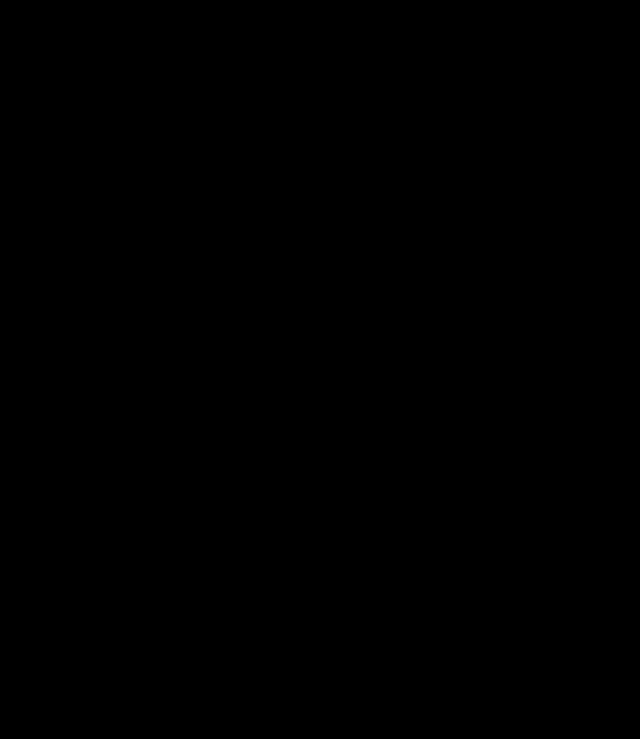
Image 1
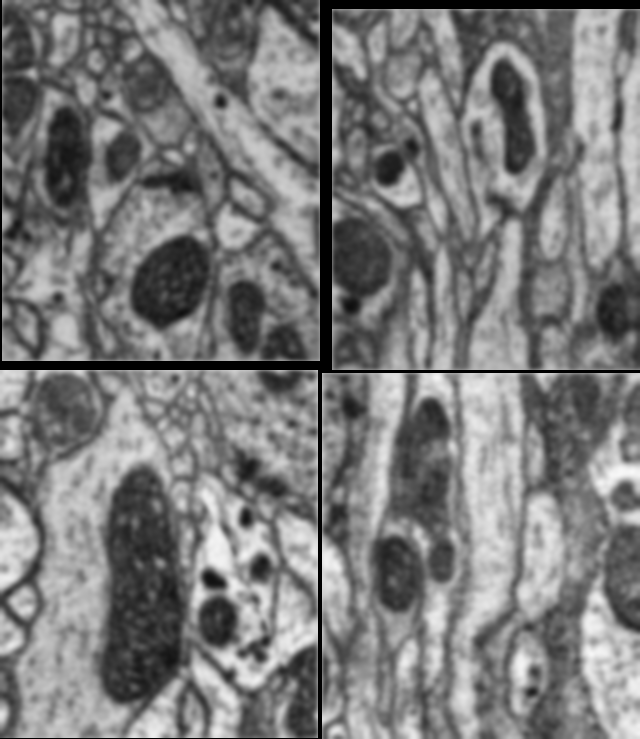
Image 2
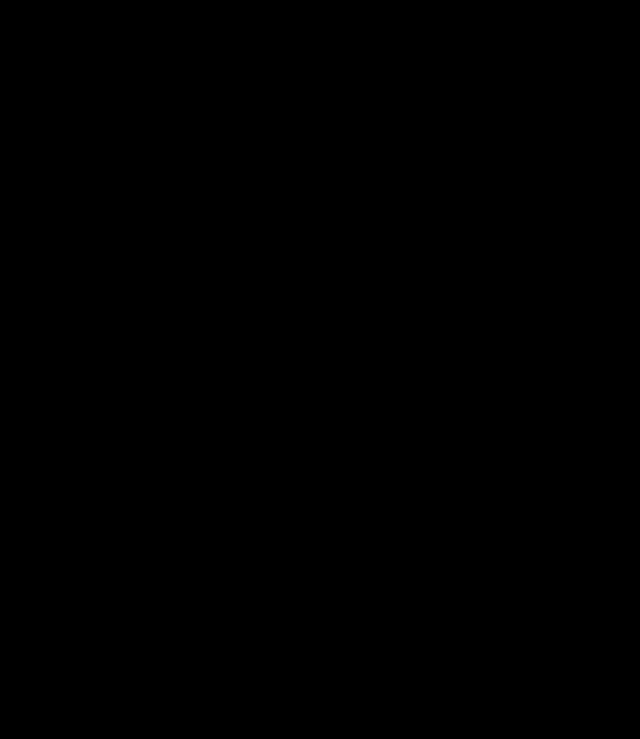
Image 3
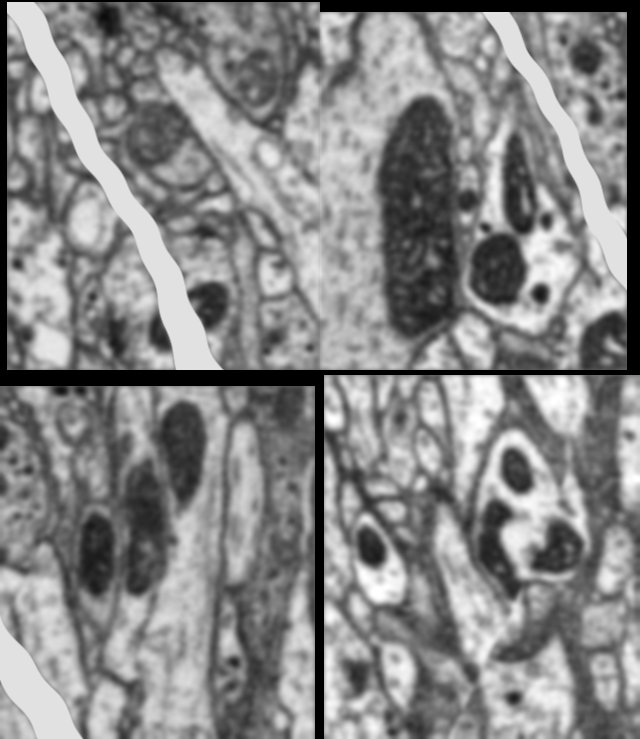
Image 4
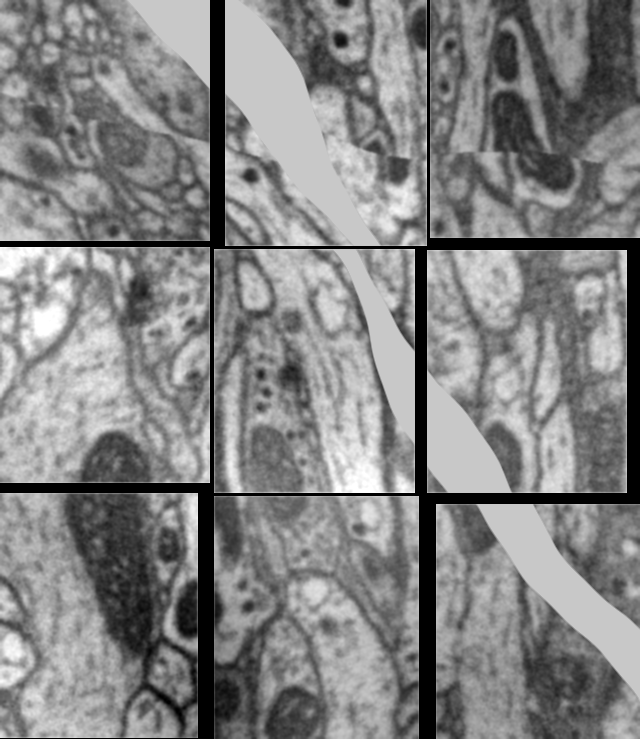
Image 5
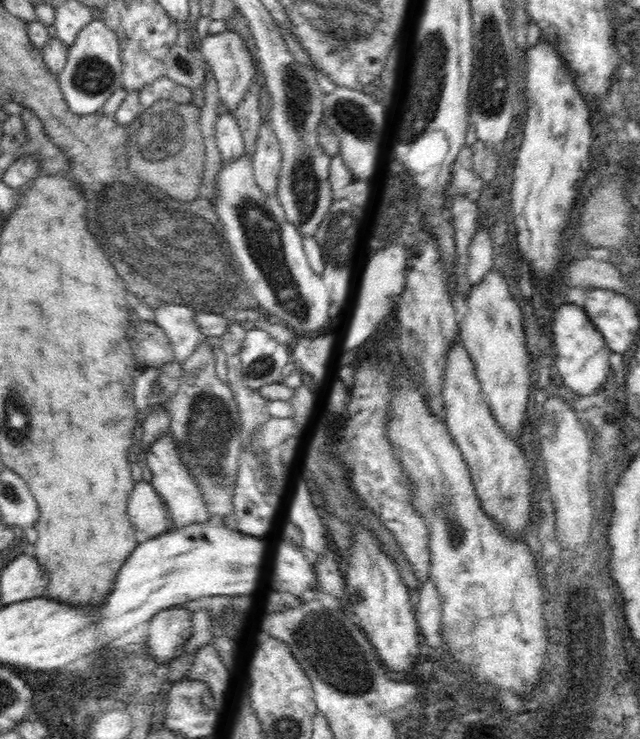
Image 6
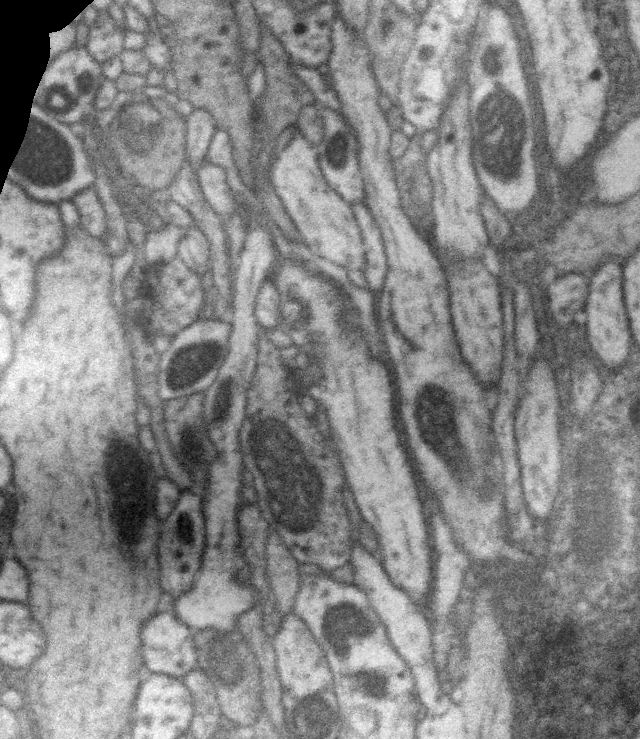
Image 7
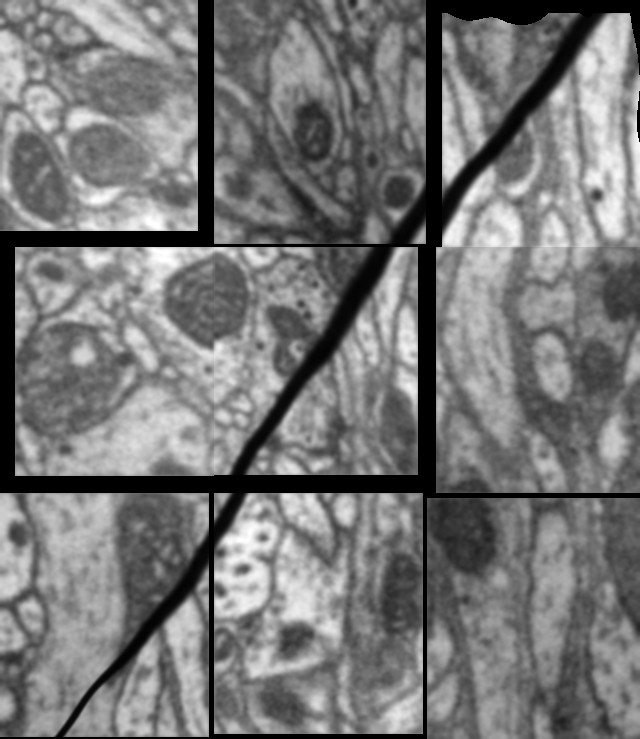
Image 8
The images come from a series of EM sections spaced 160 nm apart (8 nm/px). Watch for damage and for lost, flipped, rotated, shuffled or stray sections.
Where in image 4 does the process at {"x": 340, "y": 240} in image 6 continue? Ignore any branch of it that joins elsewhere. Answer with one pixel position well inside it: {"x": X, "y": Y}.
{"x": 319, "y": 118}

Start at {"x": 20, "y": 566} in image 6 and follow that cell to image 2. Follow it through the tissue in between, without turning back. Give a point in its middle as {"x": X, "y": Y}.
{"x": 23, "y": 602}

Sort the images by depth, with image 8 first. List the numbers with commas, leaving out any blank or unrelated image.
8, 2, 4, 5, 7, 6

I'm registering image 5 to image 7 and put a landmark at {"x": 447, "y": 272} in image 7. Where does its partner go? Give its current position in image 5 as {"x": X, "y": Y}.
{"x": 464, "y": 276}

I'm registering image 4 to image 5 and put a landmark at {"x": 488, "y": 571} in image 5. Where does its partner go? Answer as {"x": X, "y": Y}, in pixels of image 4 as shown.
{"x": 187, "y": 523}

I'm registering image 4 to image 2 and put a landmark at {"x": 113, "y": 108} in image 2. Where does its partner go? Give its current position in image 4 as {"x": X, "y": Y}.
{"x": 124, "y": 150}

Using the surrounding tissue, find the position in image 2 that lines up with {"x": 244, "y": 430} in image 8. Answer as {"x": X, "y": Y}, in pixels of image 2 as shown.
{"x": 202, "y": 431}

